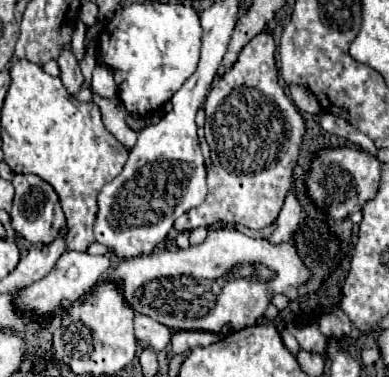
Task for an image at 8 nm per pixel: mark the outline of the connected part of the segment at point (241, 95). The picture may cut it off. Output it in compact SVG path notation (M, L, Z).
M257 34L239 52L231 70L213 82L205 100L205 114L205 138L211 146L209 194L203 204L179 216L175 228L189 232L223 222L259 230L273 224L291 186L291 170L299 156L305 124L277 82L275 42L269 34Z

